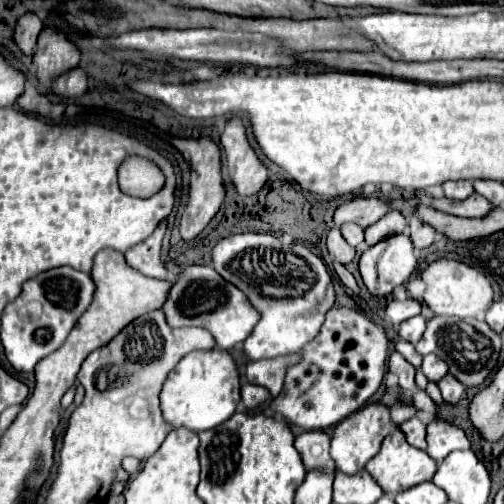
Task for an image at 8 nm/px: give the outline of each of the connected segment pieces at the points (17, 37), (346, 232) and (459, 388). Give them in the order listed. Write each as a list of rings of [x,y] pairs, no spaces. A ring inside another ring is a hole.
[[[24,14],[18,18],[14,28],[14,44],[24,56],[32,56],[40,30],[42,30],[42,22],[36,14]]]
[[[346,224],[342,226],[342,236],[346,238],[346,242],[354,248],[358,248],[364,242],[364,230],[360,230],[356,224]]]
[[[444,376],[438,382],[438,388],[442,392],[444,402],[448,402],[448,404],[458,404],[458,400],[462,398],[462,392],[464,392],[464,386],[454,376]]]

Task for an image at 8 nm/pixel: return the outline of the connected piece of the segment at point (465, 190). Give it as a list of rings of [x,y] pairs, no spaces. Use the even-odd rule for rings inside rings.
[[[456,180],[456,182],[444,182],[442,184],[444,188],[444,196],[450,198],[450,200],[466,200],[474,188],[472,188],[472,182],[470,180]]]

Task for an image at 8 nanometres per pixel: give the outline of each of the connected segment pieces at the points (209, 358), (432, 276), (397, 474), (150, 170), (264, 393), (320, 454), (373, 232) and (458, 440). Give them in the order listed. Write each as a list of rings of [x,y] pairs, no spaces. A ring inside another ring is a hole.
[[[198,350],[184,356],[168,374],[162,392],[160,408],[166,424],[172,428],[188,428],[204,432],[226,422],[240,400],[240,376],[234,360],[224,350]]]
[[[436,260],[424,272],[422,280],[426,282],[424,302],[436,316],[456,316],[456,318],[476,318],[484,314],[492,302],[492,286],[482,272],[470,268],[456,260]]]
[[[396,428],[390,436],[386,436],[380,454],[374,456],[372,462],[366,466],[366,470],[384,488],[386,494],[398,494],[398,492],[408,490],[408,488],[412,488],[412,486],[416,486],[420,482],[432,480],[436,468],[438,468],[438,464],[424,450],[418,450],[418,448],[414,448],[414,446],[410,446],[406,442],[406,436],[404,436],[404,432],[400,428]]]
[[[130,156],[118,168],[118,182],[124,194],[148,198],[154,196],[164,186],[164,176],[154,162]]]
[[[256,384],[242,386],[242,404],[246,406],[246,410],[256,410],[268,398],[270,398],[270,392],[262,386],[256,386]]]
[[[304,432],[295,437],[294,446],[302,456],[307,471],[322,468],[324,472],[335,470],[335,463],[330,456],[331,437],[326,432]]]
[[[390,210],[386,216],[382,216],[382,220],[378,220],[376,224],[366,228],[366,244],[374,246],[376,242],[380,242],[388,236],[404,232],[406,226],[408,226],[406,218],[398,210]]]
[[[434,418],[430,424],[428,424],[428,448],[426,452],[436,460],[444,460],[452,450],[468,450],[470,448],[470,440],[466,438],[464,430],[454,426],[454,424],[448,424],[444,420],[438,420]]]

